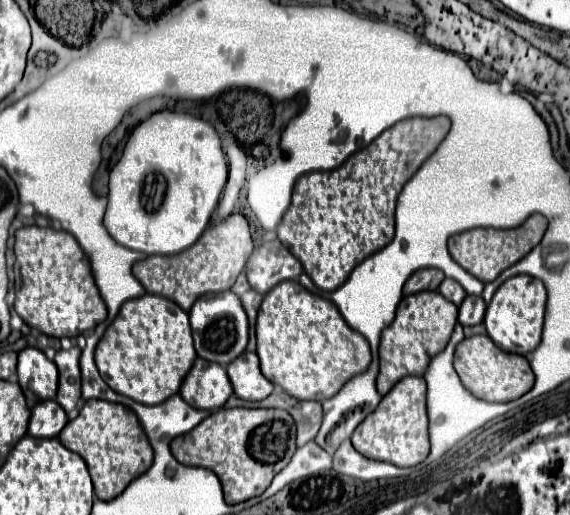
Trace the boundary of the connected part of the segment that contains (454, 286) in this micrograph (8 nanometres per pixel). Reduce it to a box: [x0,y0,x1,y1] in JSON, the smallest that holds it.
[439,278,465,306]

